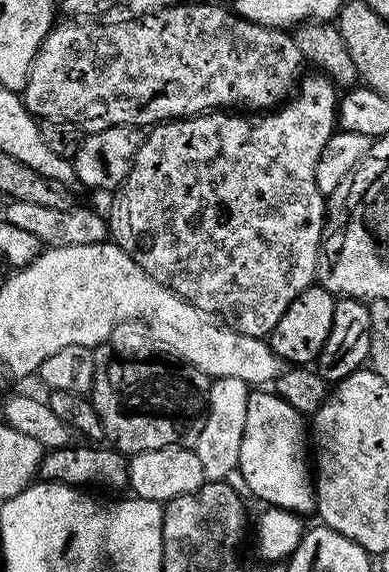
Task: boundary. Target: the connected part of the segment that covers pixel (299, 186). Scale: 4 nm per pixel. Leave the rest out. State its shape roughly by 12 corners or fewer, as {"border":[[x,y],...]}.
{"border":[[340,91],[151,126],[108,212],[248,337],[315,282]]}

